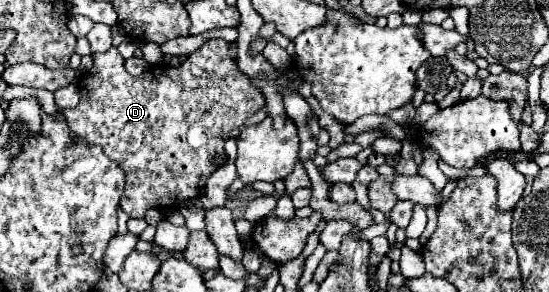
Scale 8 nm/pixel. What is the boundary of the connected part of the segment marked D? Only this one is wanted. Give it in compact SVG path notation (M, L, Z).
M208 39L200 49L196 49L192 55L188 55L188 59L186 59L184 63L180 63L178 67L170 67L170 65L164 65L164 67L148 67L140 77L132 77L132 75L124 69L124 57L118 53L116 47L112 47L112 49L106 51L106 53L96 53L96 55L94 55L94 67L92 67L86 75L82 75L82 81L80 81L78 89L80 89L80 105L78 105L76 109L64 109L62 113L64 113L64 117L66 117L68 125L70 125L70 129L72 129L76 135L80 135L80 137L82 137L86 143L90 143L90 145L100 145L100 147L104 149L104 153L106 153L110 159L118 161L118 163L122 165L122 169L126 171L126 187L124 187L122 199L120 199L120 207L122 207L122 211L126 211L130 217L144 217L144 213L146 213L148 209L156 207L156 205L158 205L158 207L170 207L170 209L172 209L172 207L178 207L180 203L188 201L188 199L194 199L196 193L200 195L200 193L204 191L204 185L206 185L210 173L216 169L216 167L212 165L212 157L214 157L214 155L224 155L224 141L228 139L228 133L230 133L234 127L244 125L244 121L246 121L250 115L254 115L258 109L264 107L264 97L260 95L258 89L254 89L254 87L250 85L248 77L242 75L242 71L236 69L234 61L232 61L230 55L228 55L228 41L224 41L224 39Z

